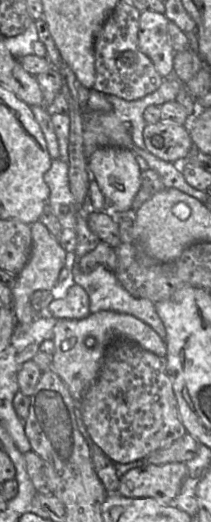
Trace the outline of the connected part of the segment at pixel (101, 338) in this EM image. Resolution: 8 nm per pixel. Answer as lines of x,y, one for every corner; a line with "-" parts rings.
102,310
91,313
83,319
58,319
53,328
55,345
52,357
53,370
66,384
75,402
80,402
85,392
95,382
107,348
119,338
135,342
158,356
167,355
165,340
147,323
130,314

